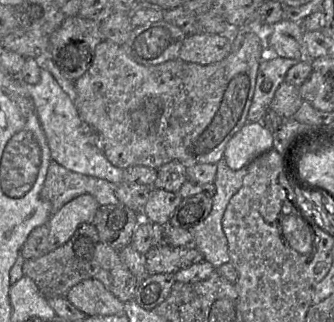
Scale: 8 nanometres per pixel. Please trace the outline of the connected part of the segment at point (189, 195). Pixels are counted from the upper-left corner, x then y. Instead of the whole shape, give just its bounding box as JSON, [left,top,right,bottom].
[168,180,216,230]

